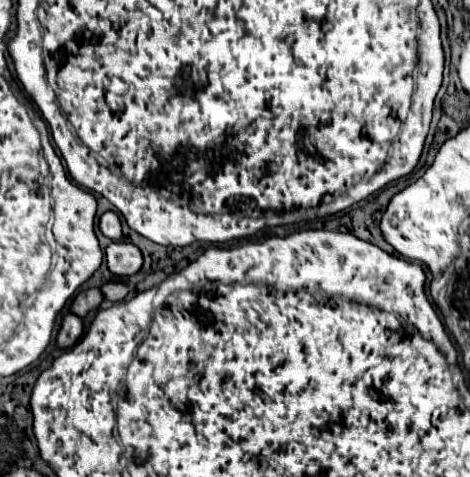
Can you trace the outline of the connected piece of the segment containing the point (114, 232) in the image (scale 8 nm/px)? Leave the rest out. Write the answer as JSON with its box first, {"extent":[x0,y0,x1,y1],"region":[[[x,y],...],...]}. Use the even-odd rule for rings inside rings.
{"extent":[99,211,121,241],"region":[[[113,211],[103,213],[101,219],[99,219],[99,229],[111,241],[119,241],[121,239],[121,221],[119,221],[119,215],[113,213]]]}

